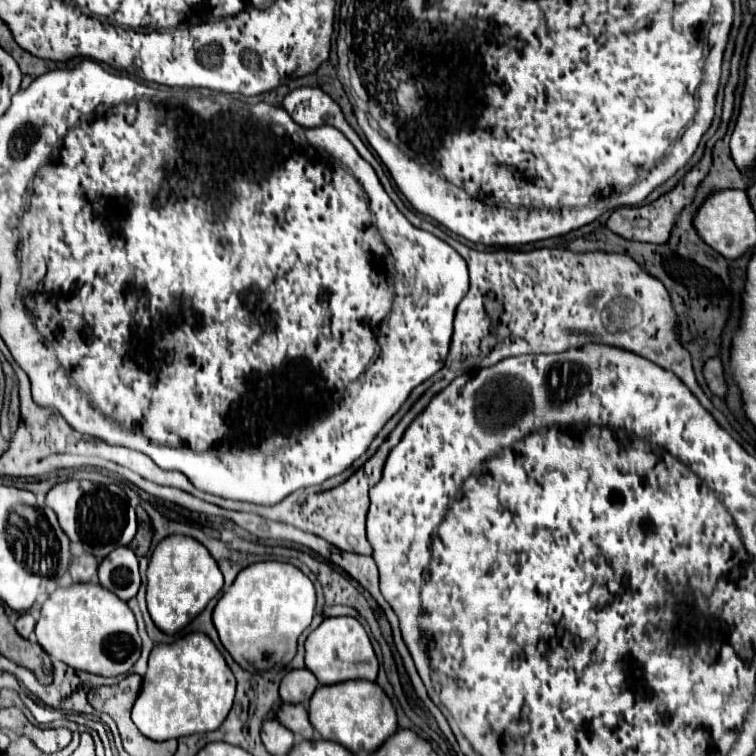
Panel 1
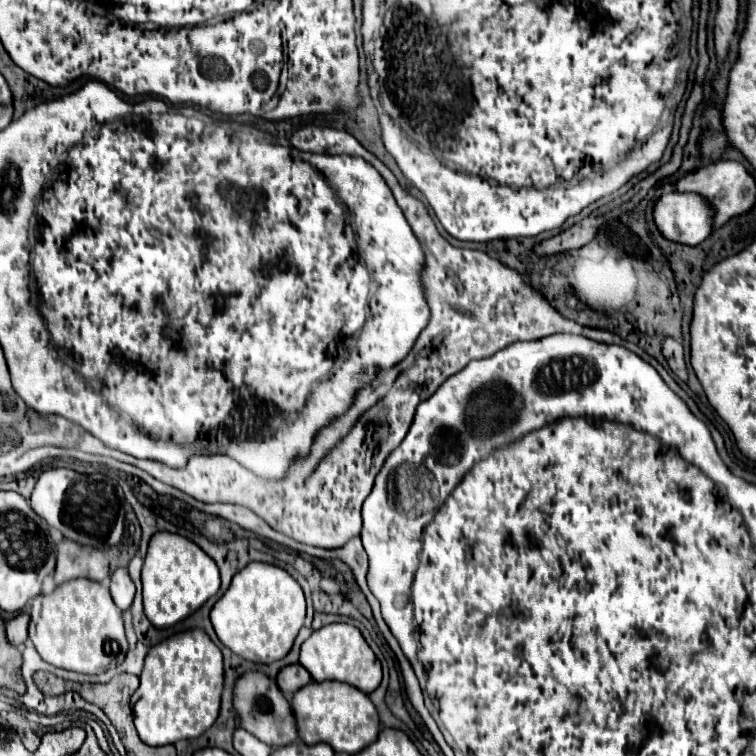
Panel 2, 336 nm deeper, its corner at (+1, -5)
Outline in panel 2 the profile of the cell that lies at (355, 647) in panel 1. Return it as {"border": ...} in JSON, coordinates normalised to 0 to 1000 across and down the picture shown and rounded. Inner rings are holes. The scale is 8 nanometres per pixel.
{"border":[[[434,825],[434,828],[426,828],[423,833],[413,836],[413,841],[399,852],[397,878],[421,902],[450,899],[450,902],[460,902],[460,905],[476,910],[484,918],[495,915],[505,899],[505,881],[503,881],[497,865],[484,852],[476,833],[463,825]]]}

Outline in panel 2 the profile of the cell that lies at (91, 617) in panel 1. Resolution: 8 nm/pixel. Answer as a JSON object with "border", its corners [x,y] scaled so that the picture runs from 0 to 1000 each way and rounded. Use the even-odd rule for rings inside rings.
{"border":[[[93,767],[90,772],[73,770],[73,775],[56,775],[53,786],[40,802],[40,847],[45,849],[58,876],[106,892],[140,889],[143,884],[156,881],[169,862],[161,810],[153,804],[151,794],[146,791],[146,780],[135,772],[127,772],[124,767]]]}

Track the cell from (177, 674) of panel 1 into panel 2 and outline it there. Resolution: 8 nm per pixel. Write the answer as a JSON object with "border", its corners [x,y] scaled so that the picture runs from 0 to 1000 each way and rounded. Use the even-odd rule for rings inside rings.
{"border":[[[265,831],[230,839],[201,854],[190,870],[185,907],[172,923],[185,979],[196,987],[220,987],[270,971],[288,950],[294,899],[294,862]]]}

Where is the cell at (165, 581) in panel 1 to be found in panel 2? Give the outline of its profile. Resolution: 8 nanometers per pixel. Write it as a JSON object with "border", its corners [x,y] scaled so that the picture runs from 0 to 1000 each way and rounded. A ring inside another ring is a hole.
{"border":[[[206,704],[198,712],[196,733],[188,749],[190,810],[206,831],[228,828],[257,812],[291,778],[291,757],[286,743],[254,714],[228,706]]]}

